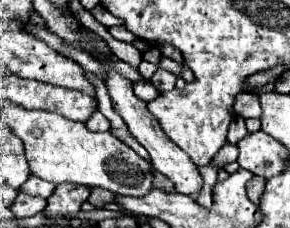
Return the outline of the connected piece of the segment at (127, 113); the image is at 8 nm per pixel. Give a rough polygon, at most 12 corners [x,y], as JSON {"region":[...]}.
{"region":[[104,66],[112,106],[176,192],[198,196],[198,166],[160,128],[130,80]]}

